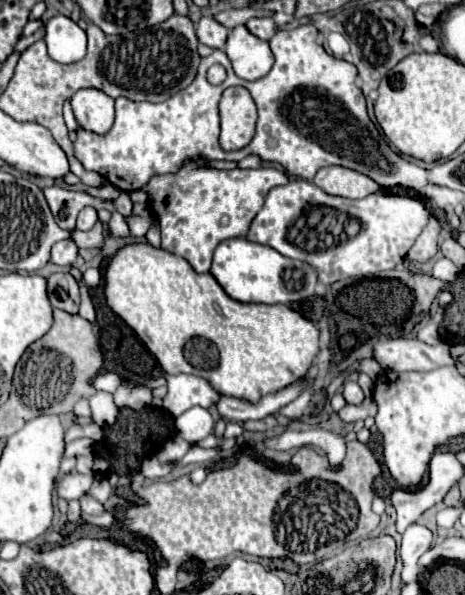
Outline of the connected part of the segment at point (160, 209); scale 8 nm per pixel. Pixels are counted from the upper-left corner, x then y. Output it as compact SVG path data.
M200 157L184 161L176 173L154 175L142 191L148 195L152 215L160 225L162 249L184 257L196 273L208 273L216 245L232 237L244 237L268 191L288 181L288 175L276 167L222 171L208 167L206 159Z

